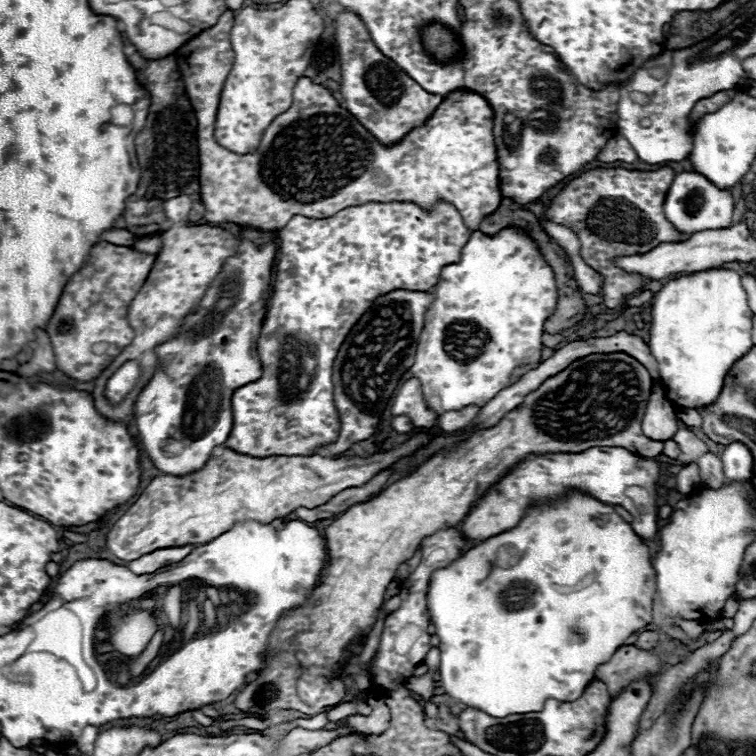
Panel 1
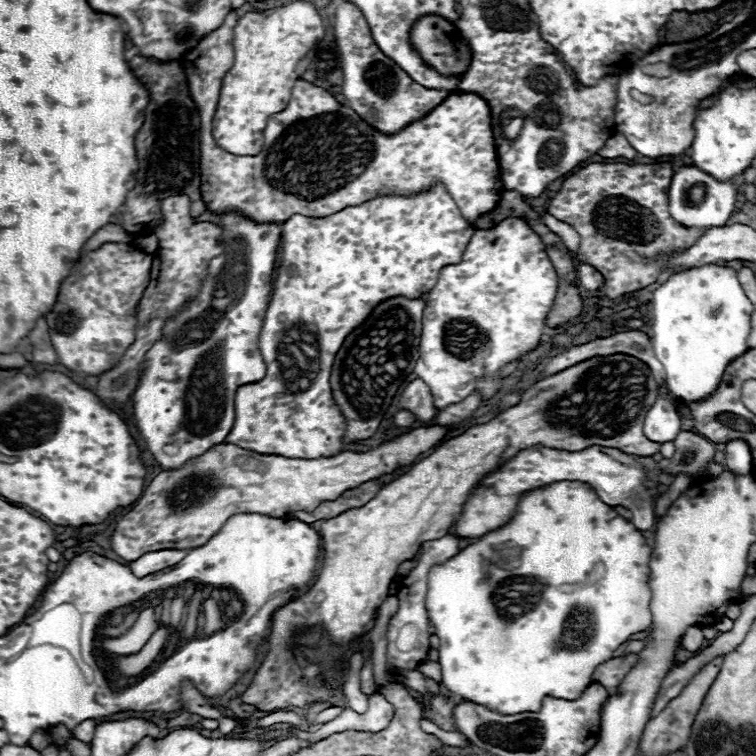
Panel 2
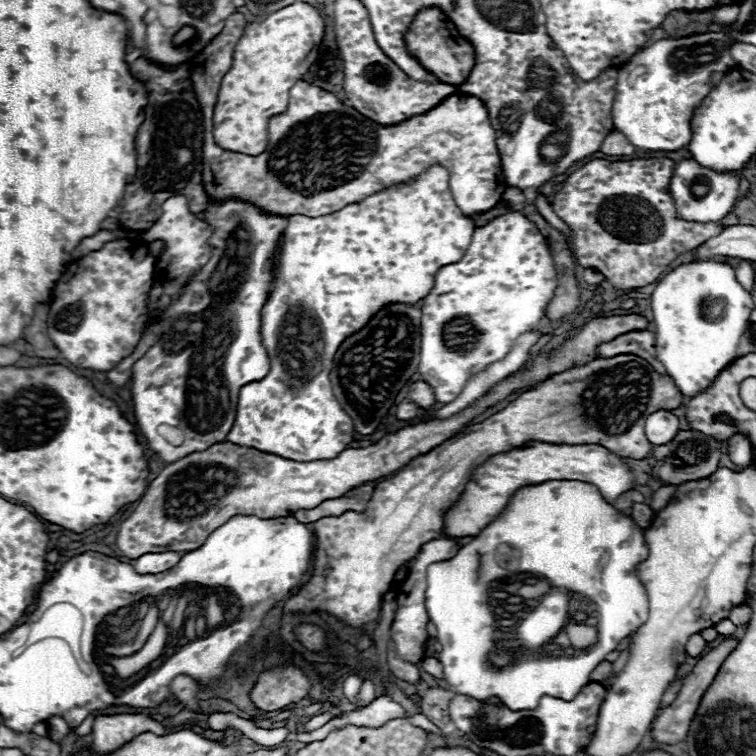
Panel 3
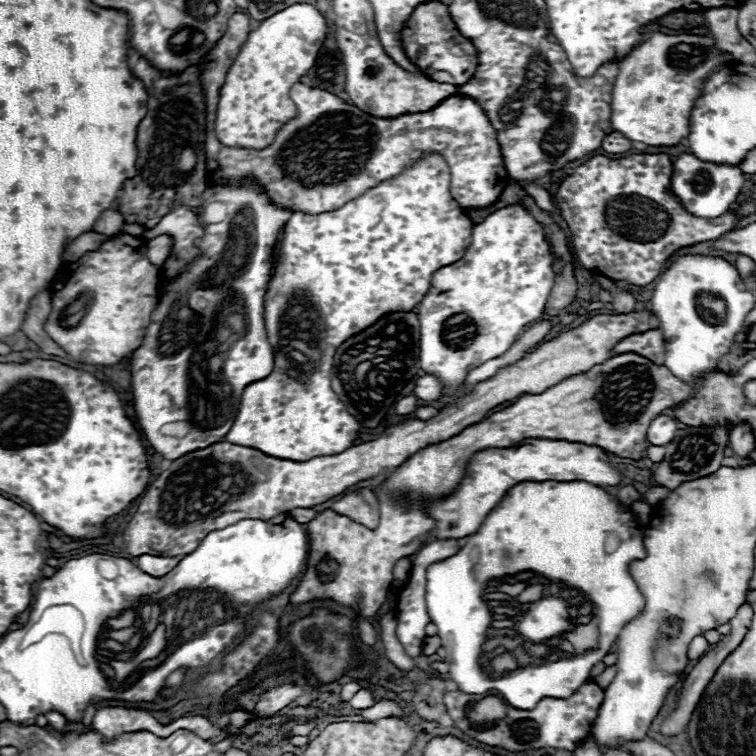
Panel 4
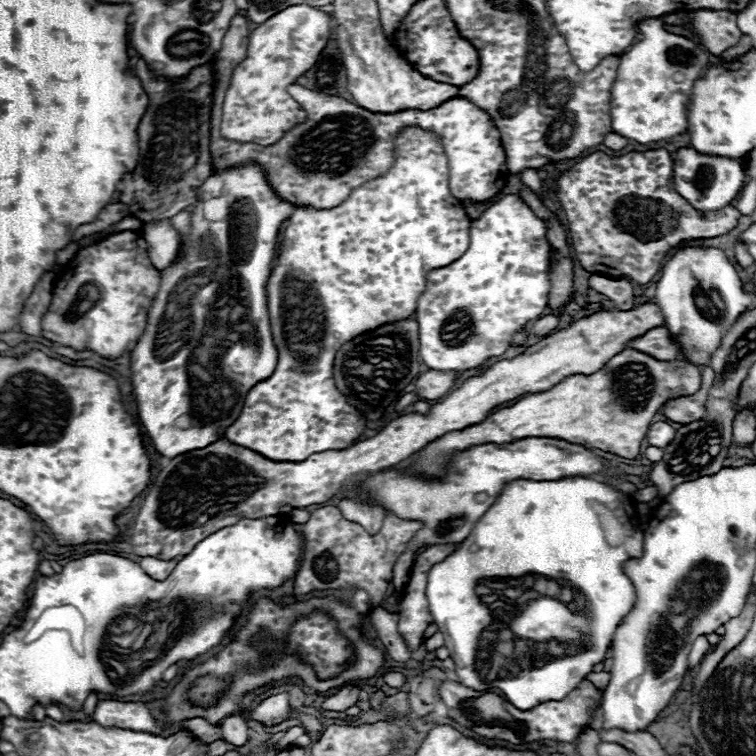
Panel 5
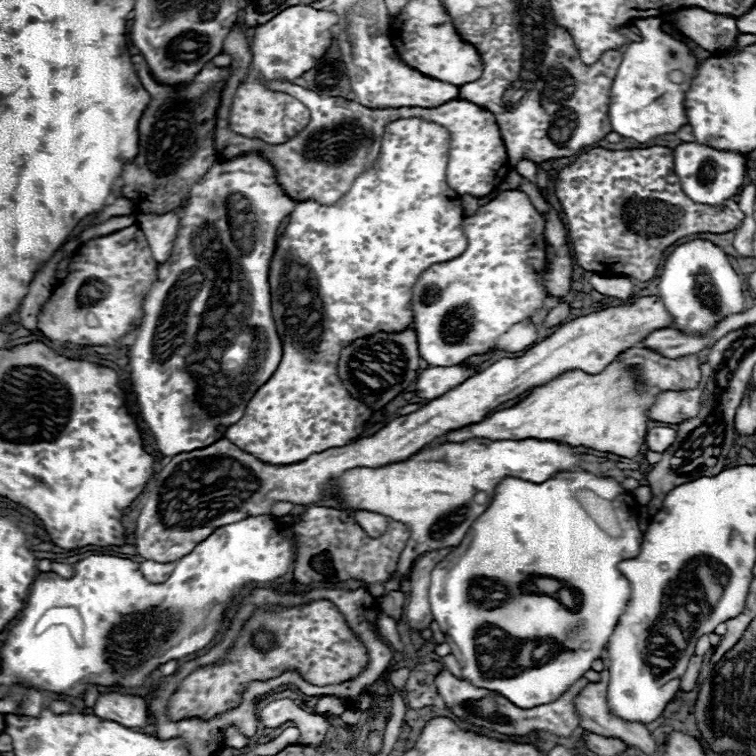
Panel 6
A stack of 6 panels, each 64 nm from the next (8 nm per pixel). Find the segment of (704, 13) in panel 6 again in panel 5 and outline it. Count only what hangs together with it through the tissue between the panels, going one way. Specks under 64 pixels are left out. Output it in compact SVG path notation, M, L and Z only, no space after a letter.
M696 10L692 30L702 38L702 44L712 54L722 54L740 40L736 14L730 10Z

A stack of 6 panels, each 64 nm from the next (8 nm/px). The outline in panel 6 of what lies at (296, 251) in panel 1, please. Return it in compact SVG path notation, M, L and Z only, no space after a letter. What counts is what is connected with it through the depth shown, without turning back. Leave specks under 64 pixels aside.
M418 118L396 120L386 126L376 168L358 176L346 196L334 206L320 206L314 200L296 204L270 264L272 316L282 340L282 360L274 376L252 396L242 420L226 430L224 436L232 444L262 462L282 466L302 462L314 452L346 446L362 434L370 408L344 390L336 368L340 350L356 338L380 330L400 332L408 328L412 324L412 288L418 276L432 264L458 258L468 246L462 232L462 204L446 182L448 144L450 136L438 124Z

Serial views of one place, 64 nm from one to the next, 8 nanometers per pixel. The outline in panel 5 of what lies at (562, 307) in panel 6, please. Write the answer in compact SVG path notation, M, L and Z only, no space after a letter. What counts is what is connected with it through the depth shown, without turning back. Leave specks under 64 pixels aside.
M548 314L548 316L536 320L536 322L530 326L530 336L544 338L544 336L548 336L548 334L558 326L558 322L560 322L560 318L558 318L556 314Z

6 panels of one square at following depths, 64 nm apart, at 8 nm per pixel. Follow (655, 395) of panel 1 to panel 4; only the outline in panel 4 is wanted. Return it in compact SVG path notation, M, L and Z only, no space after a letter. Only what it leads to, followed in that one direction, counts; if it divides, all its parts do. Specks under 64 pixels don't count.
M658 414L648 426L648 442L654 446L664 446L676 436L676 430L678 430L678 420L666 414Z

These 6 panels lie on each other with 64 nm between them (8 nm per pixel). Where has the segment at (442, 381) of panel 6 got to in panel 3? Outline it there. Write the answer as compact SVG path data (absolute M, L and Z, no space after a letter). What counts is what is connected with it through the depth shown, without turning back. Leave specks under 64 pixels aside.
M418 380L410 386L410 392L408 392L408 398L422 410L432 410L436 398L434 398L434 390L424 382L424 380Z

